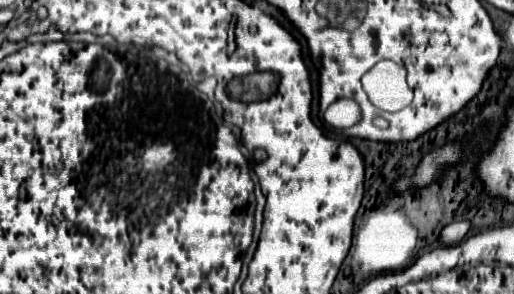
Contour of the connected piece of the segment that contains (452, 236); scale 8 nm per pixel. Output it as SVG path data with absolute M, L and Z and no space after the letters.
M470 221L446 225L444 231L442 231L442 241L444 241L446 245L448 245L448 243L458 243L460 239L464 239L464 235L468 233L468 229L470 229Z

